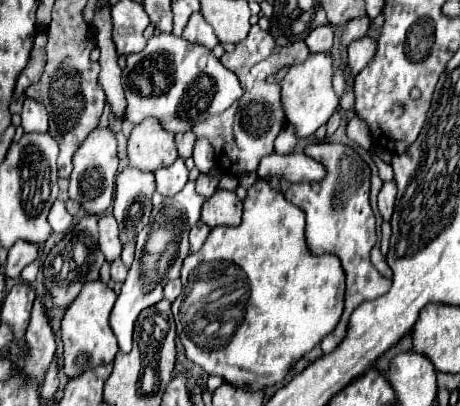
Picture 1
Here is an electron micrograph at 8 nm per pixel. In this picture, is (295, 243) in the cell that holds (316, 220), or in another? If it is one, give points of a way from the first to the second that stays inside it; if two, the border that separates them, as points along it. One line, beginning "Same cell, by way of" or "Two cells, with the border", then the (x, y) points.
Two cells, with the border (284, 194), (284, 198), (289, 203), (296, 205), (305, 212), (305, 237), (309, 251), (315, 255), (332, 253), (341, 260), (346, 273), (344, 307)

